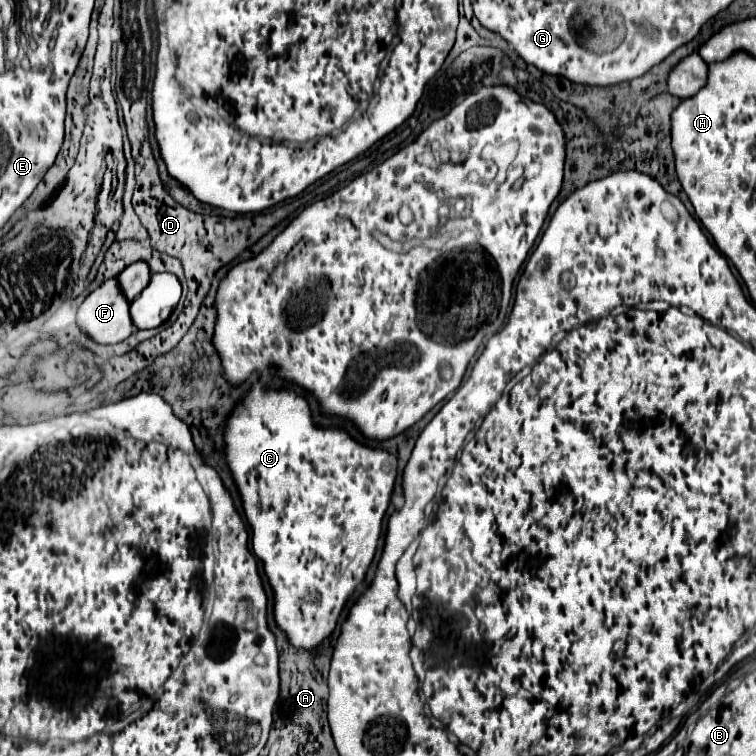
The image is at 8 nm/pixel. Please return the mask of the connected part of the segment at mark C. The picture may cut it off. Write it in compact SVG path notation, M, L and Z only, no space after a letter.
M252 387L252 391L246 395L246 399L234 409L234 413L228 419L226 425L226 455L228 455L228 467L234 475L234 481L240 489L242 501L244 501L244 513L246 519L252 527L252 551L254 555L264 561L264 571L266 577L274 589L274 617L276 623L282 631L288 633L288 639L294 647L304 647L304 649L312 649L316 647L324 637L328 637L332 633L332 629L336 627L338 615L346 603L346 599L350 597L350 593L356 589L356 585L364 579L374 553L376 553L376 545L380 539L380 529L382 529L382 517L388 509L390 503L390 495L394 489L394 479L396 479L396 457L386 453L386 451L374 451L370 447L360 445L358 441L354 441L346 431L342 429L322 429L316 427L310 419L310 409L308 403L288 391L268 391L262 387Z

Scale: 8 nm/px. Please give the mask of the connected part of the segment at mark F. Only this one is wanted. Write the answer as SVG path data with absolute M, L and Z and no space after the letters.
M116 279L104 281L78 307L76 325L92 341L100 345L114 345L134 333L128 301L120 293Z

